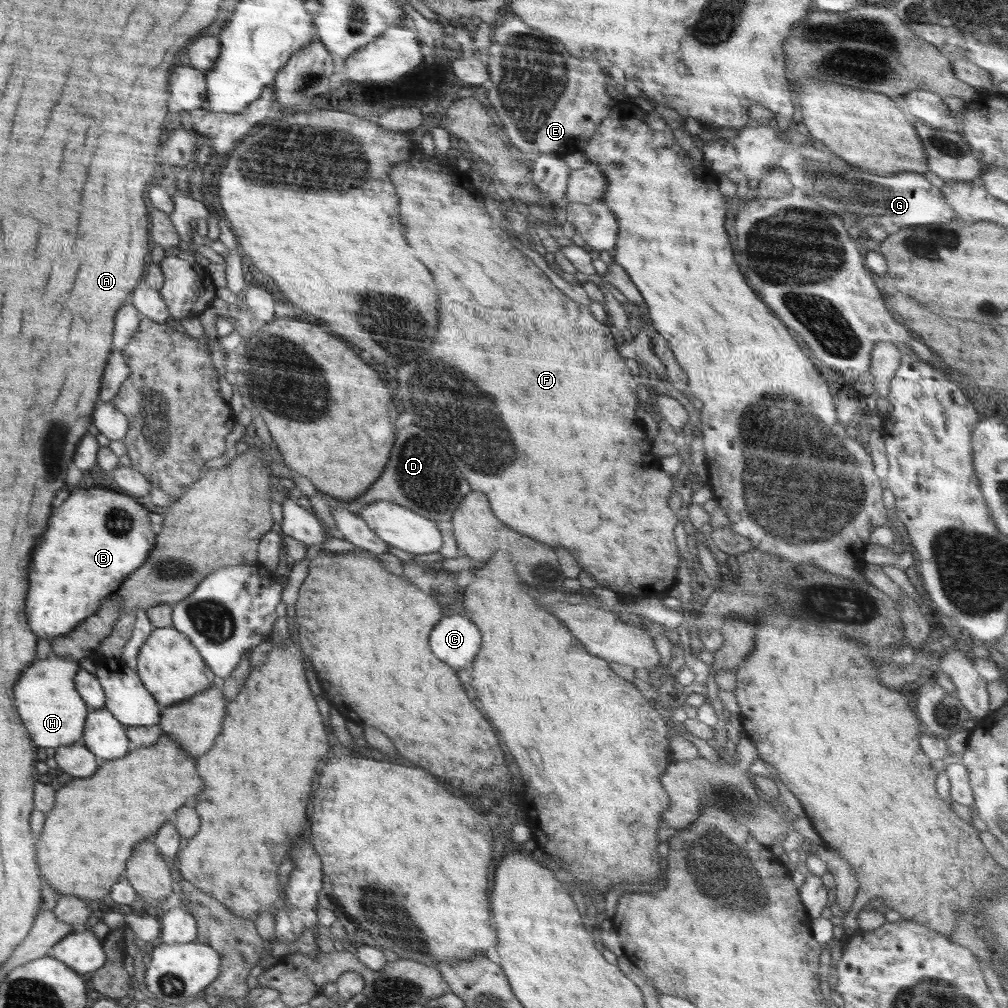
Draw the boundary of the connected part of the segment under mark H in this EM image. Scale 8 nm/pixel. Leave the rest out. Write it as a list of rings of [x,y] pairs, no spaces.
[[[56,657],[40,660],[26,668],[20,684],[14,686],[14,704],[20,708],[22,724],[28,724],[32,740],[42,748],[55,748],[81,742],[91,710],[75,688],[75,676],[81,669],[78,661]]]

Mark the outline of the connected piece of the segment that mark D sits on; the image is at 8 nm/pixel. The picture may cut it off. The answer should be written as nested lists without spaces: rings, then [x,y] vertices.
[[[408,426],[404,430],[398,430],[396,444],[392,448],[392,456],[390,456],[380,480],[376,480],[376,484],[372,484],[372,488],[368,492],[351,501],[339,500],[319,492],[311,497],[310,504],[313,515],[318,518],[322,529],[328,534],[330,530],[337,528],[332,514],[333,506],[339,506],[358,514],[363,507],[379,500],[388,500],[404,508],[410,508],[412,512],[419,513],[420,516],[424,516],[432,523],[450,522],[453,512],[461,500],[470,493],[470,486],[458,484],[460,480],[462,480],[462,474],[452,464],[450,456],[438,444],[438,440],[432,440],[432,436],[428,436],[418,426]]]

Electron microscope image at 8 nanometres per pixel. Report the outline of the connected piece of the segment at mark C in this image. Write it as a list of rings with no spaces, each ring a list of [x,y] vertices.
[[[446,613],[446,618],[441,618],[440,622],[436,623],[436,628],[432,629],[432,634],[430,634],[430,648],[432,652],[442,660],[446,662],[448,666],[452,668],[462,668],[470,666],[470,662],[474,660],[478,648],[480,648],[480,638],[481,634],[476,624],[472,624],[470,620],[458,616],[458,614]]]

